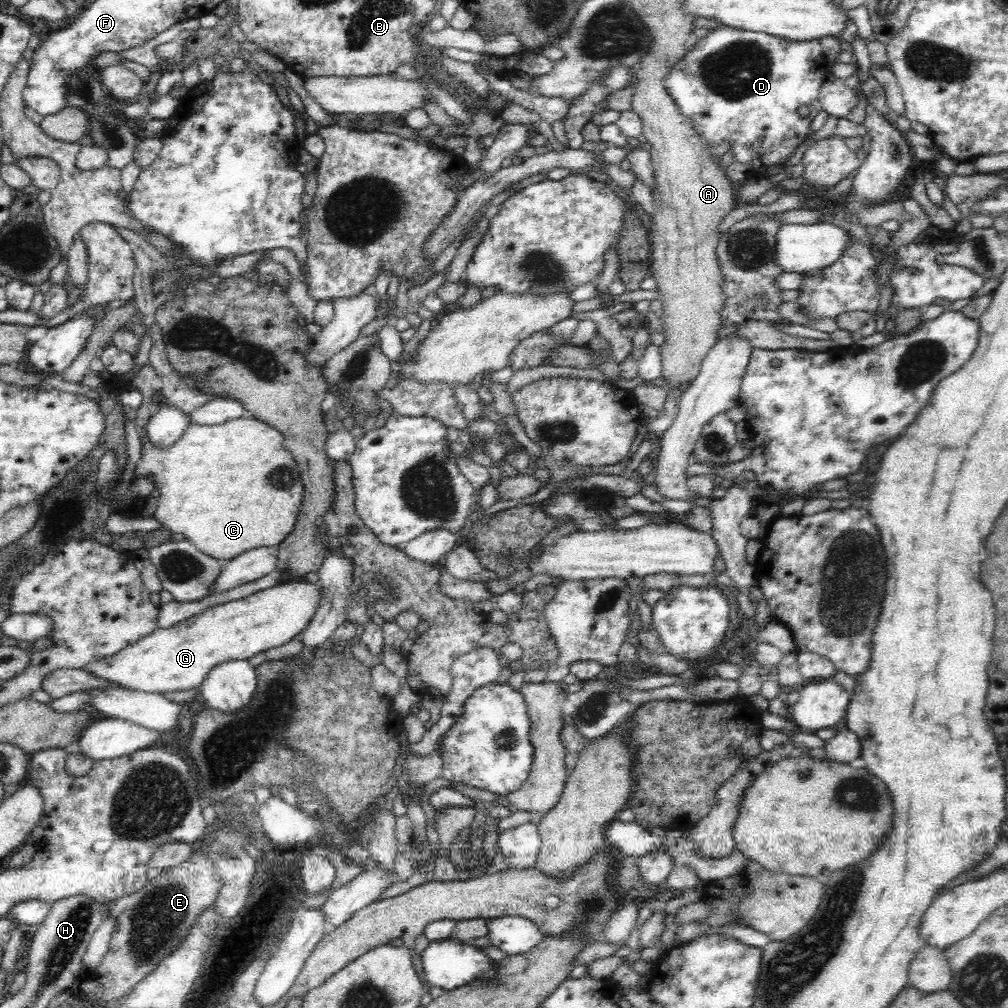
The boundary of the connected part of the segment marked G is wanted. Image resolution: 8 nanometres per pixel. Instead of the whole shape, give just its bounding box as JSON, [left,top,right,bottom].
[82,580,321,695]

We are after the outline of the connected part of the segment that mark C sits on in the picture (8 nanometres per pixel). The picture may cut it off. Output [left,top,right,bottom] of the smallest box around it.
[135,406,305,563]

